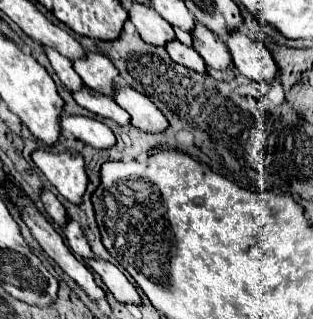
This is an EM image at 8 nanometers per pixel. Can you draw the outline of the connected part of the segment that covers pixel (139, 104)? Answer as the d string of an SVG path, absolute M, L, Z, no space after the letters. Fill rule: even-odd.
M115 82L113 84L113 100L131 114L131 124L145 130L145 132L161 132L169 126L169 122L163 118L161 110L141 92L133 90L127 84Z

